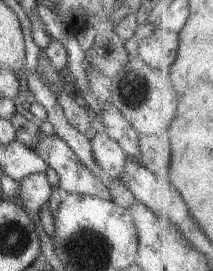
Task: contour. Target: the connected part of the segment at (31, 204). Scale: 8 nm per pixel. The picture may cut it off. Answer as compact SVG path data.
M33 173L20 181L21 185L17 196L25 202L25 208L27 208L32 221L40 224L38 212L43 203L48 203L52 186L49 185L45 173Z

